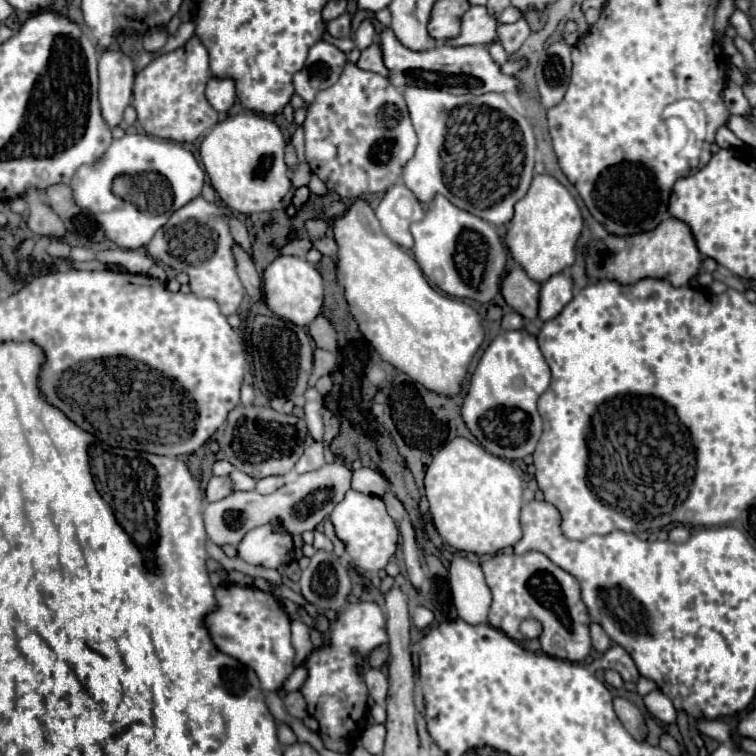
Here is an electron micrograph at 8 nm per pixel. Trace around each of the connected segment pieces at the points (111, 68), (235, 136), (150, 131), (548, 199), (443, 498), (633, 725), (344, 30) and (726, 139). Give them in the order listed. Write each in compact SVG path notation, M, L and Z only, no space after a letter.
M107 49L99 57L99 103L105 123L113 129L123 121L123 111L131 103L133 59L119 49Z
M241 113L217 123L201 143L201 159L211 185L229 209L251 215L283 207L281 199L291 187L285 163L285 139L269 117Z
M191 37L183 47L165 53L151 61L137 77L133 87L133 107L137 109L137 121L141 123L147 135L155 135L161 139L171 139L177 143L191 143L201 133L211 129L217 123L217 111L205 99L205 85L209 79L209 53L201 45L197 37Z
M535 175L527 195L517 201L515 215L505 235L505 244L511 257L525 269L525 273L543 283L551 275L561 273L575 261L575 243L583 229L581 211L571 193L551 175Z
M455 437L447 443L435 457L425 475L425 495L429 499L429 509L437 533L457 551L475 553L475 555L495 555L503 547L515 545L521 539L519 511L521 511L521 493L523 481L509 461L491 455L481 449L481 445L471 443L465 437Z
M615 697L613 699L613 707L615 707L615 713L617 713L619 721L625 725L625 729L637 741L645 741L645 737L647 737L647 725L645 725L643 713L631 701L627 701L623 697Z
M345 11L337 19L327 21L327 33L331 37L349 37L351 35L351 15Z
M719 127L717 133L715 133L715 141L719 147L723 149L731 149L731 147L741 147L743 141L741 139L735 139L735 135L727 129L727 127Z

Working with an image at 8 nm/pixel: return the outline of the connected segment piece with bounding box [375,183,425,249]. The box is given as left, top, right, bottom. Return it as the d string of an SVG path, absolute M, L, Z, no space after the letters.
M397 183L383 195L379 207L375 209L375 215L381 223L383 233L391 241L395 241L403 249L411 249L413 247L413 237L411 237L409 227L411 227L411 223L421 221L425 211L419 205L413 191L409 191L401 183Z

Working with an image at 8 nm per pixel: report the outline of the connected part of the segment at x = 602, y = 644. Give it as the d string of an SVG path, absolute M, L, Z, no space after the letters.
M591 623L591 625L589 625L589 631L591 631L591 643L593 643L593 647L595 647L599 653L605 653L605 651L609 649L609 645L611 645L609 635L601 629L599 623Z

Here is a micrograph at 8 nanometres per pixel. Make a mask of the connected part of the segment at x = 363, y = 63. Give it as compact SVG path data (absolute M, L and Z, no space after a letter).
M375 41L369 49L361 51L361 57L359 57L359 63L357 63L359 69L365 69L365 71L373 71L373 73L379 73L379 75L389 75L389 69L385 67L383 63L383 53L381 53L381 45L379 41Z

